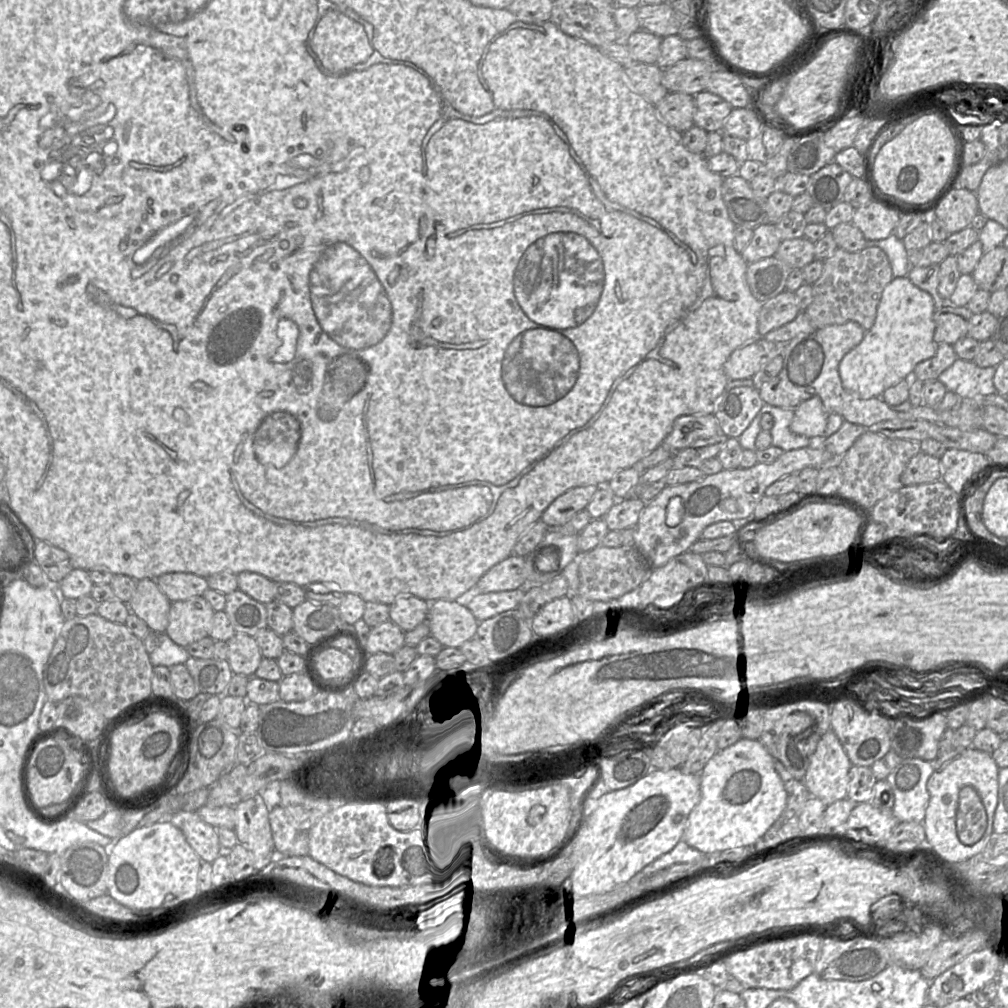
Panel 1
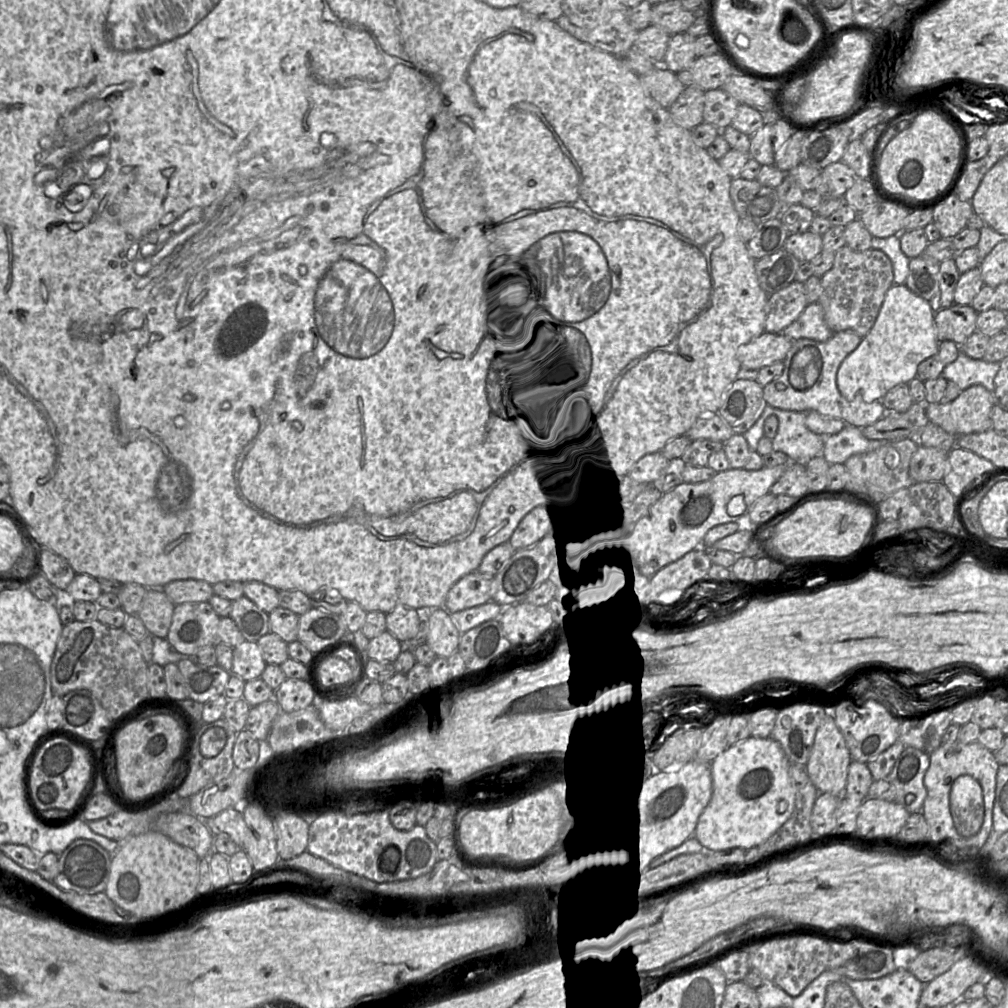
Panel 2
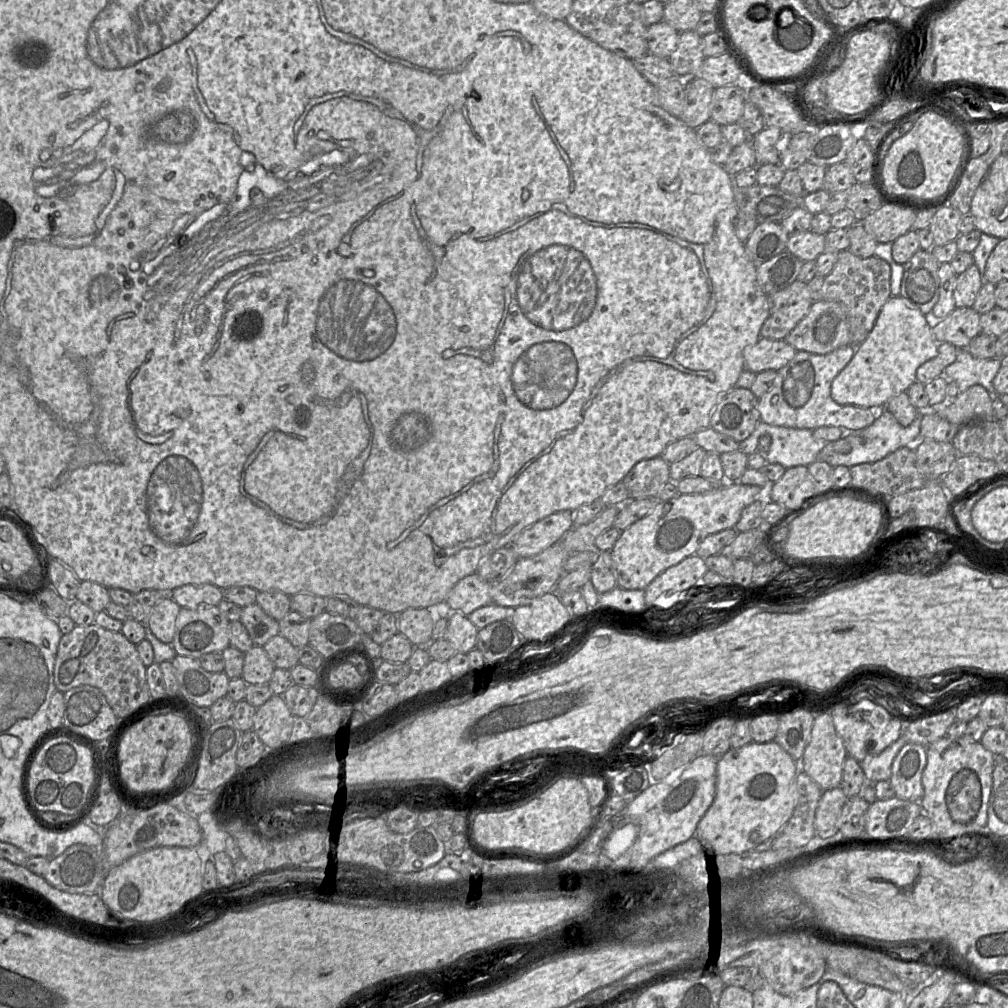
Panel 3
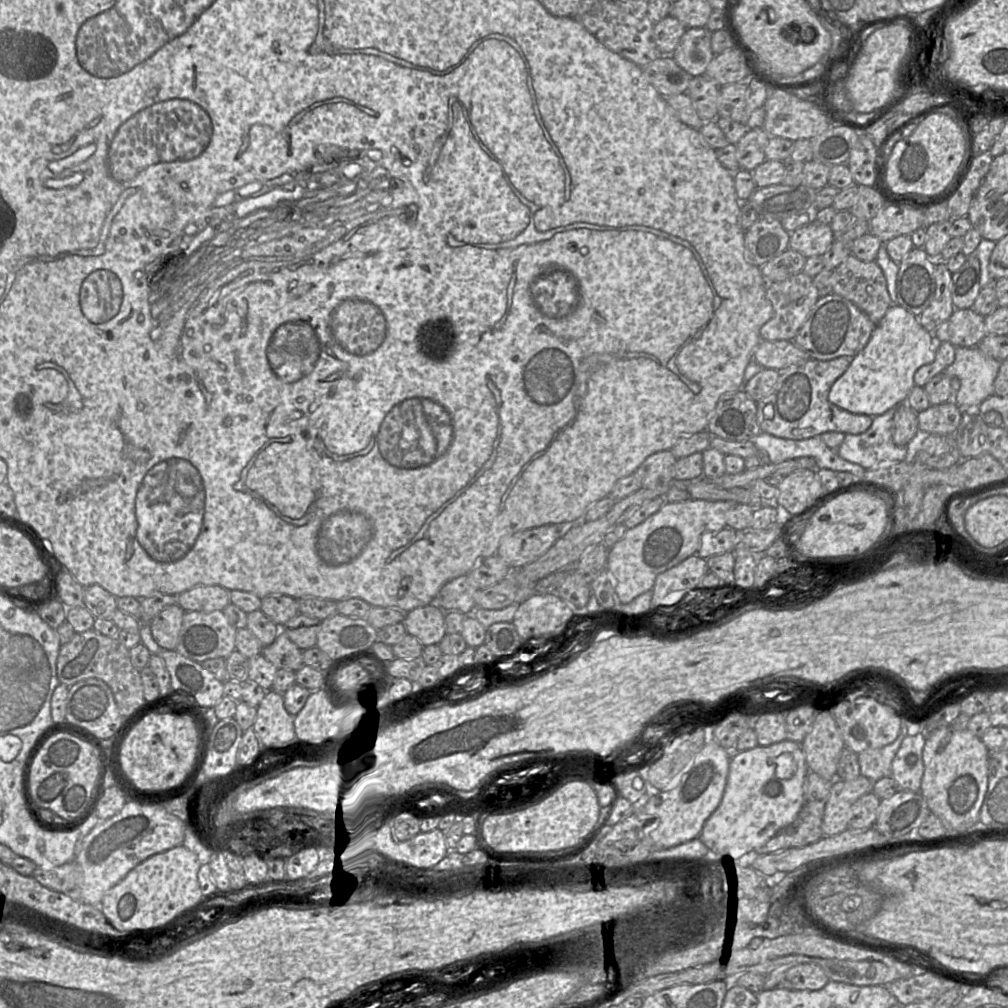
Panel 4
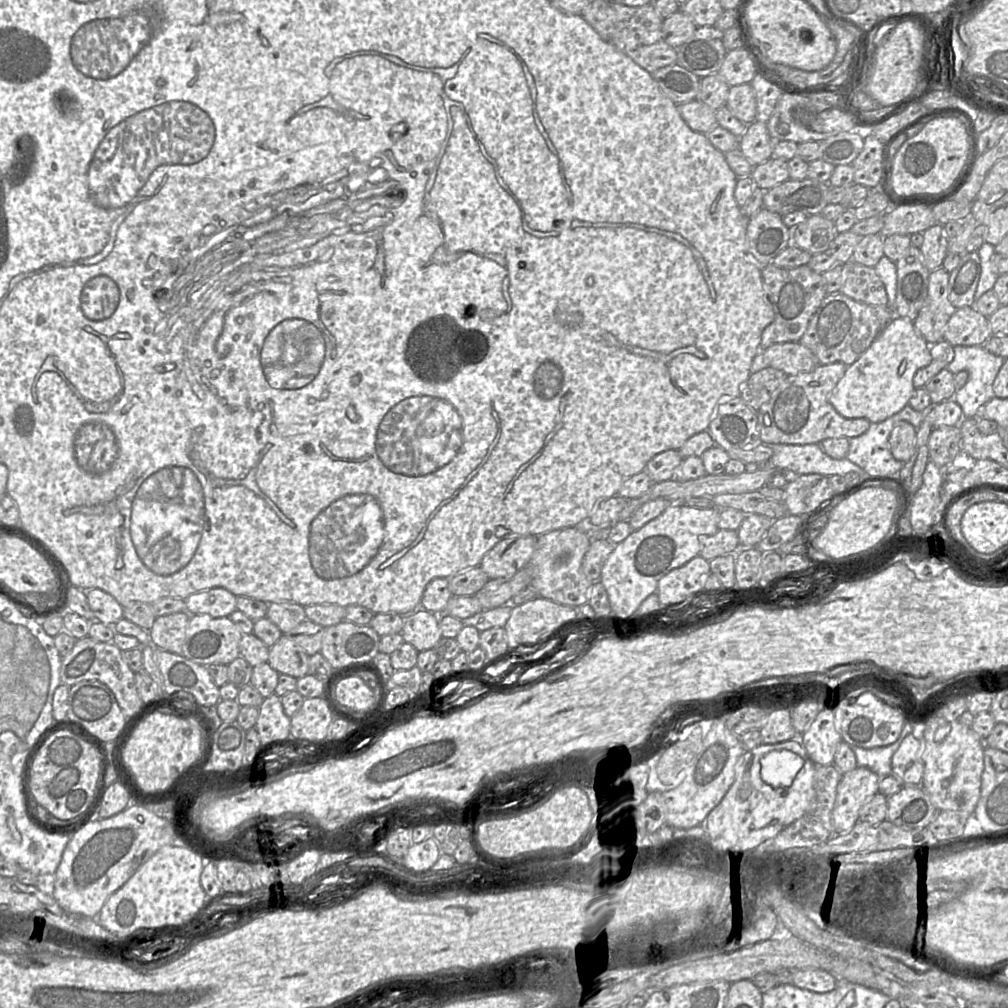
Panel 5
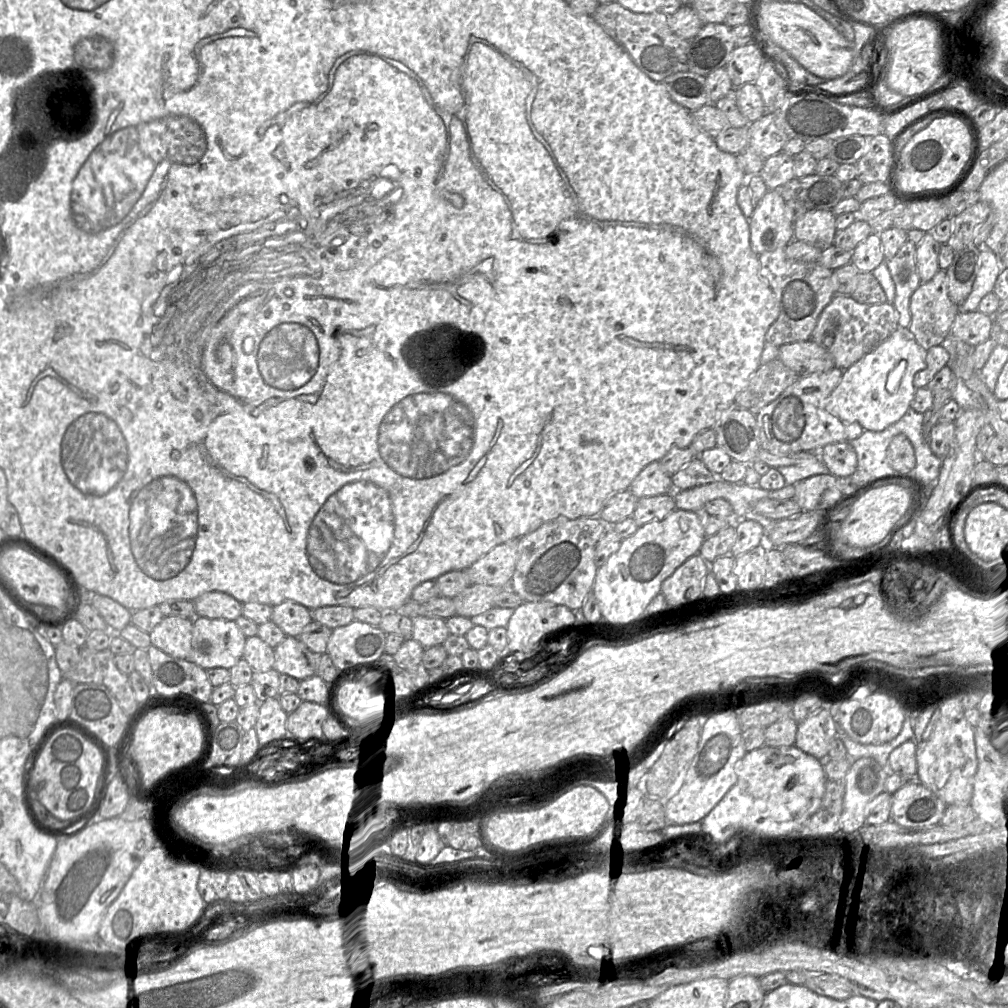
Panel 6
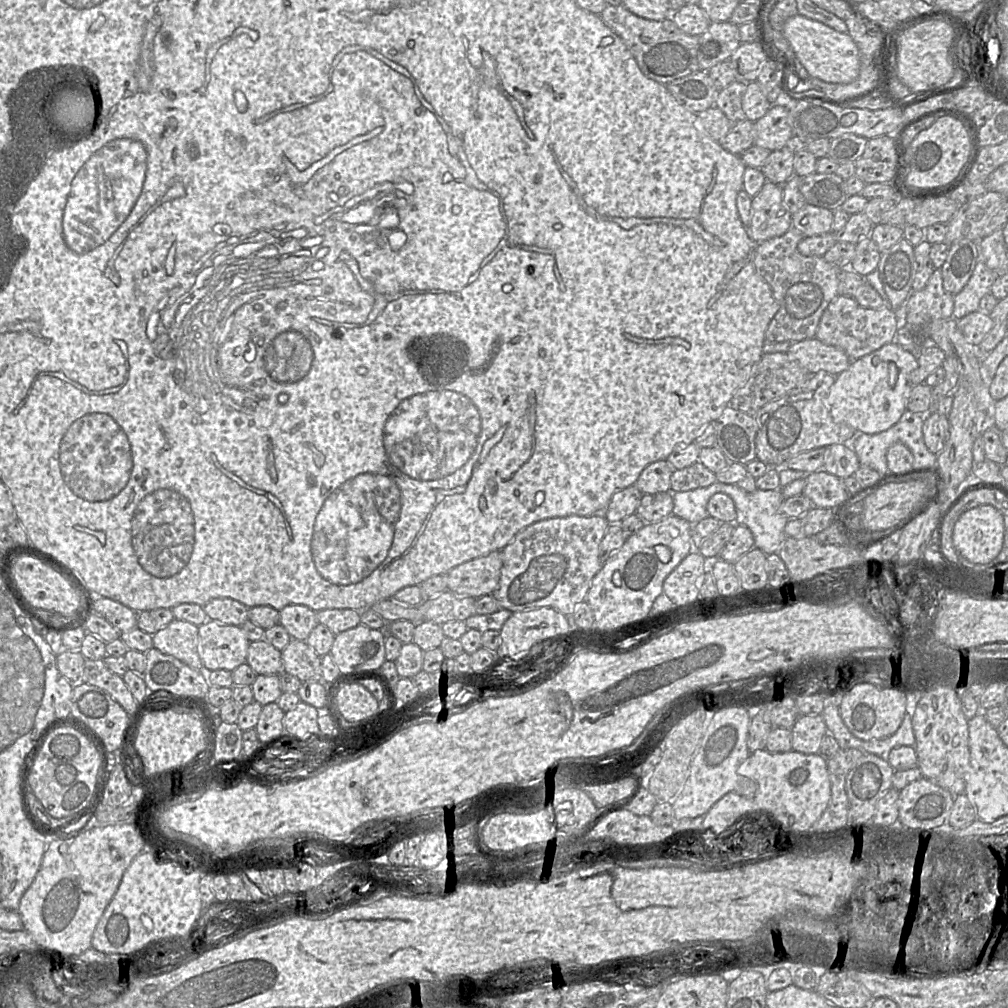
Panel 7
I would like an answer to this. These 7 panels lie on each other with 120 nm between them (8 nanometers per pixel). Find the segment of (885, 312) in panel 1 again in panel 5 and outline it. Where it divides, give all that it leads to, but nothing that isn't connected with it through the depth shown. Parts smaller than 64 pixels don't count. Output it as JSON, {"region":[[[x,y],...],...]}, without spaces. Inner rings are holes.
{"region":[[[894,316],[875,338],[866,351],[851,365],[837,382],[830,394],[830,403],[844,418],[864,418],[870,423],[879,423],[901,411],[914,391],[913,378],[916,372],[931,362],[930,346],[916,330],[913,321]]]}

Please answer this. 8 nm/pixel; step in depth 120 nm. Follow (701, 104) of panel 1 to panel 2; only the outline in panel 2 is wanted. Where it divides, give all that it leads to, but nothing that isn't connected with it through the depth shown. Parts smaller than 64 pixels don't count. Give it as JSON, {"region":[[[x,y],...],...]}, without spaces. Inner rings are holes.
{"region":[[[723,88],[710,89],[704,93],[703,121],[718,129],[731,125],[739,102]]]}

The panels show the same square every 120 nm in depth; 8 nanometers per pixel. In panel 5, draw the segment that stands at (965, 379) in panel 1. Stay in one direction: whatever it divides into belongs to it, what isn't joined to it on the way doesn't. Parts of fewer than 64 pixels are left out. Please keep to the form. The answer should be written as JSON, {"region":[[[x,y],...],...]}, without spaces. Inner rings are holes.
{"region":[[[953,346],[954,357],[947,369],[955,375],[959,371],[967,371],[968,380],[965,385],[956,390],[955,402],[960,406],[963,418],[978,418],[983,406],[994,396],[993,382],[1000,370],[1004,358],[991,353],[983,346]]]}

